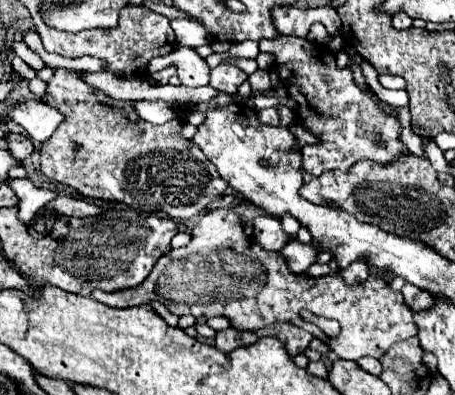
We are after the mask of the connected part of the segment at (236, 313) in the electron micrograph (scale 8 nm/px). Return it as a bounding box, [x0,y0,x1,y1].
[92,209,418,361]

